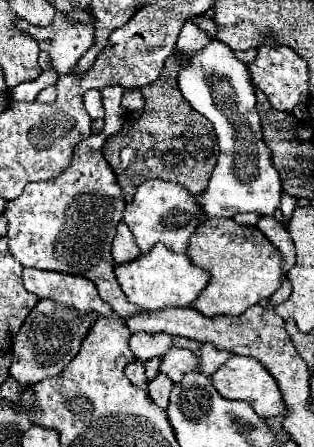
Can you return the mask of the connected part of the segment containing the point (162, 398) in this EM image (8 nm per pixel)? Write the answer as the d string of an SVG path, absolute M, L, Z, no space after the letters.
M157 374L157 378L149 382L147 392L149 392L149 398L151 398L157 406L161 406L161 408L165 410L165 404L167 404L167 400L169 400L171 388L173 388L173 382L171 382L167 376Z

